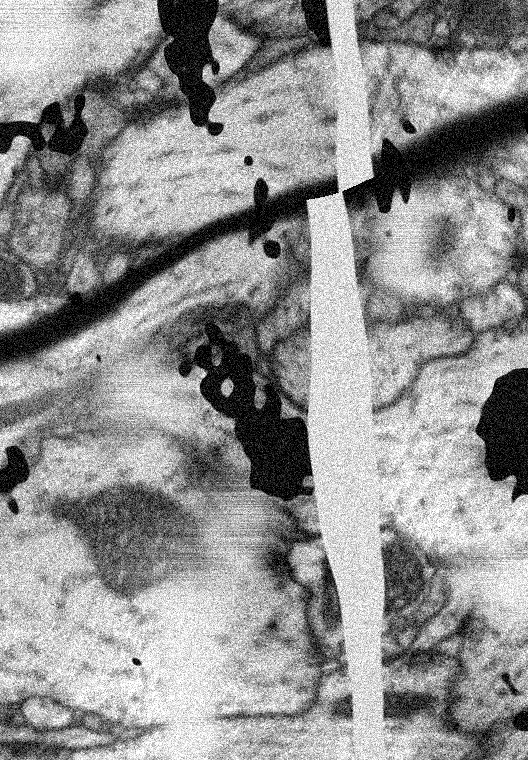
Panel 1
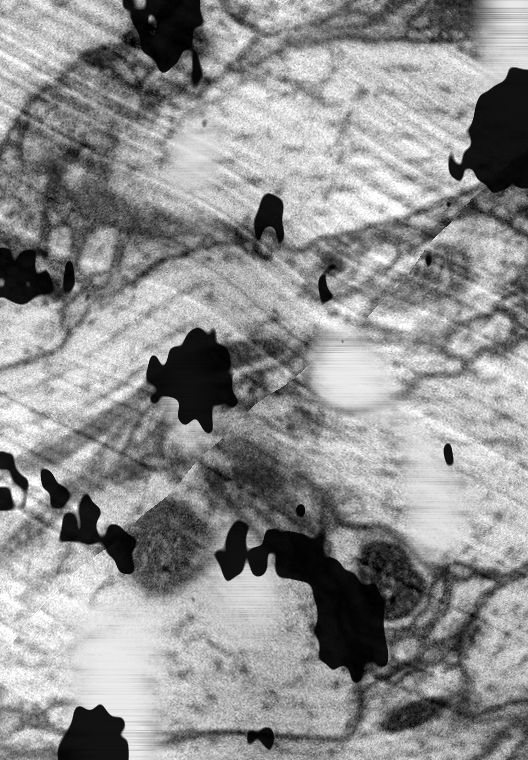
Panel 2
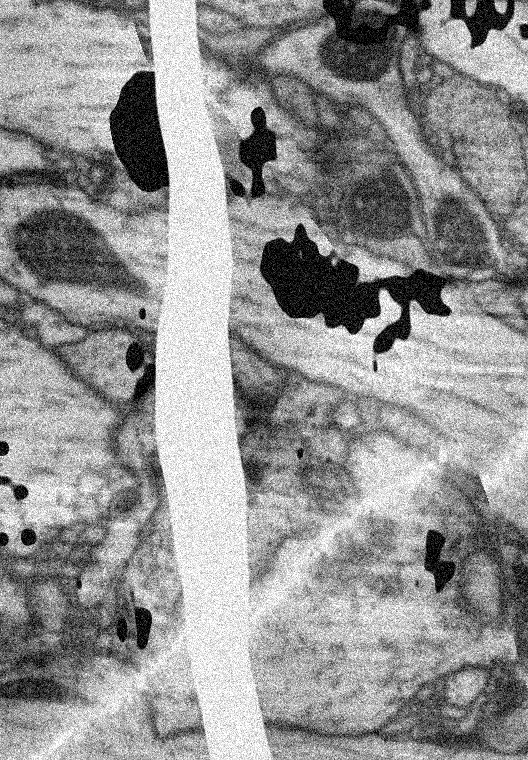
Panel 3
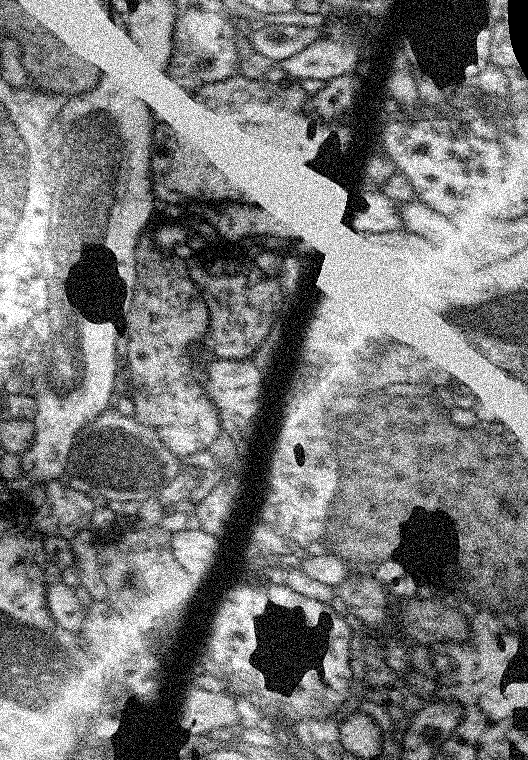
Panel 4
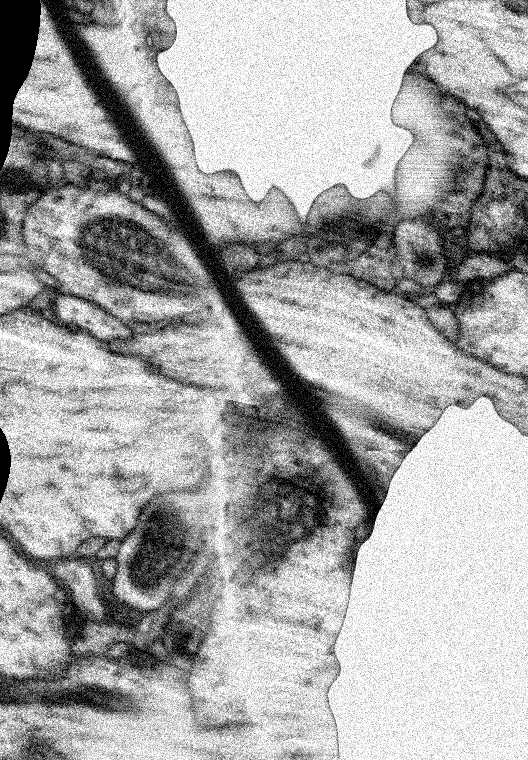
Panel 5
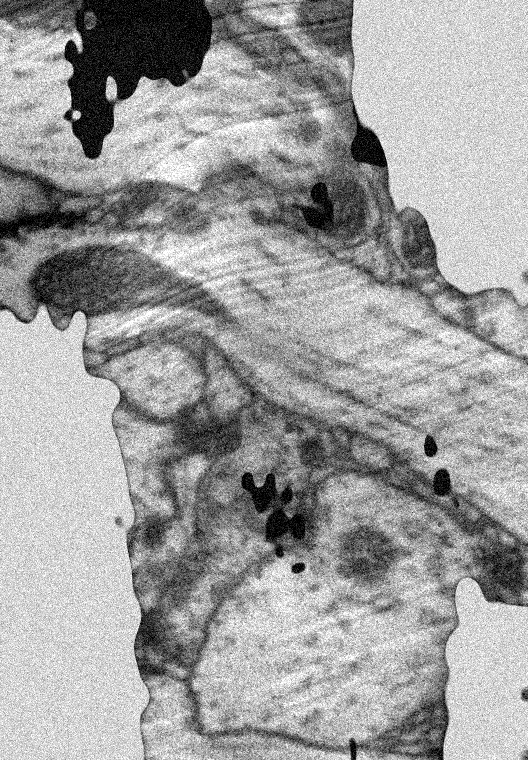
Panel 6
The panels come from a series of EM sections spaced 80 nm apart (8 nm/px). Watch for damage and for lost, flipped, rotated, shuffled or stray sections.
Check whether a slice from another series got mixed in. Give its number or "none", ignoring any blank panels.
4

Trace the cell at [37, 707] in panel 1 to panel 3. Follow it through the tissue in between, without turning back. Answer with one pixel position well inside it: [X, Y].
[460, 689]

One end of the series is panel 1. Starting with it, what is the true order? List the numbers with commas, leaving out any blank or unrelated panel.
1, 2, 5, 6, 3

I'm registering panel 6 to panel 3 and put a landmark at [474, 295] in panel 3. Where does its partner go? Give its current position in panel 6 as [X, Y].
[433, 297]

